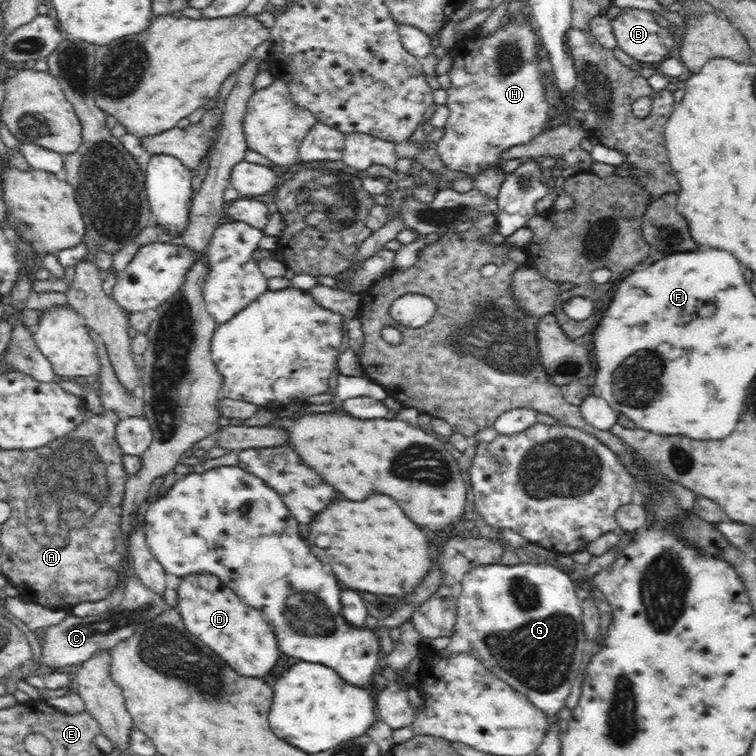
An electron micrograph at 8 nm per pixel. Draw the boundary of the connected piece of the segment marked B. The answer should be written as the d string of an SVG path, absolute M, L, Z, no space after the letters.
M635 7L620 8L620 13L610 19L610 24L617 47L639 63L660 64L676 48L677 39L670 29L660 26L654 11Z

